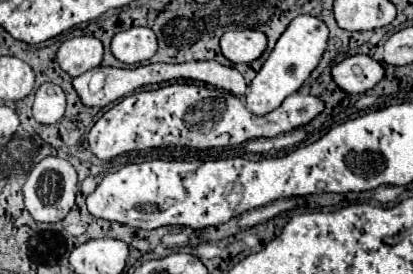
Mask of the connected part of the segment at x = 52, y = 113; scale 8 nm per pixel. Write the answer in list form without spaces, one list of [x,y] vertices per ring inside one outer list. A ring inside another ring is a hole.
[[[43,83],[35,91],[33,117],[43,125],[51,125],[51,123],[57,123],[63,117],[63,113],[65,113],[63,89],[55,83]]]

